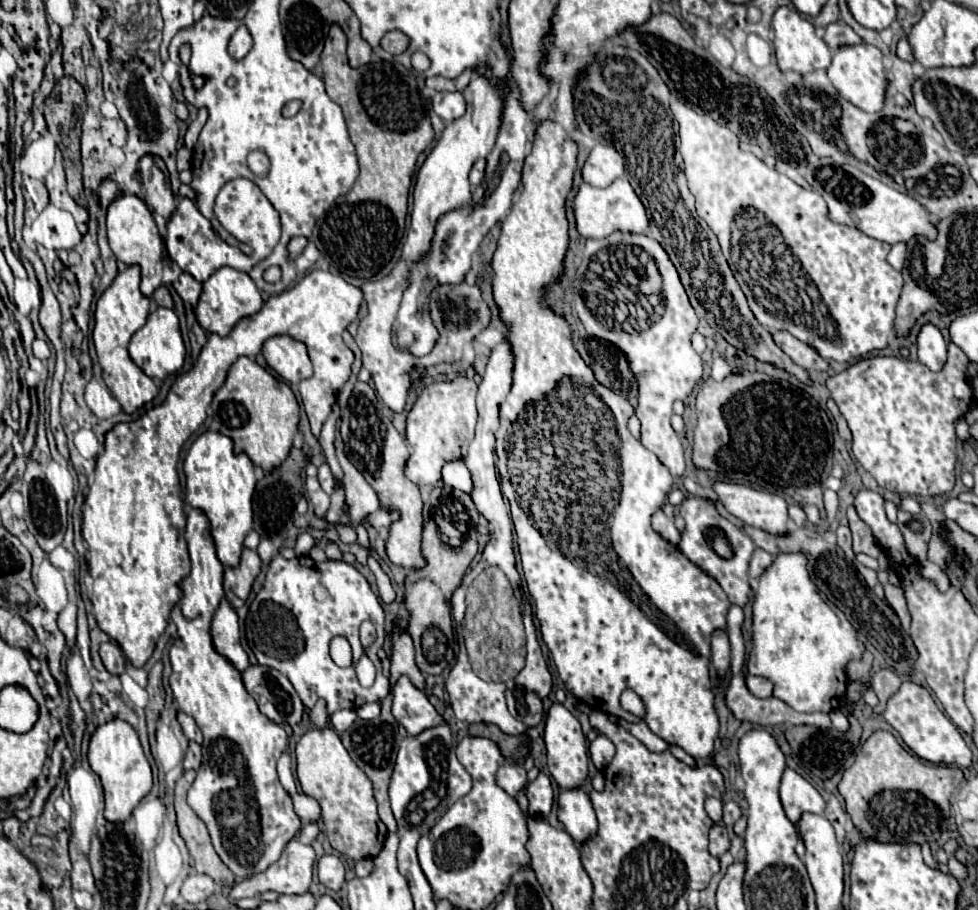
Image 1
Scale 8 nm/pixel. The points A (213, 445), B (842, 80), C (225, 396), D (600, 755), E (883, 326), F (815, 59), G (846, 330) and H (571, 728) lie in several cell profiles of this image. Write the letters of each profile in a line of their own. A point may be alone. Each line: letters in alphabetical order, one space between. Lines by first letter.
A
B
C
D
E G
F
H

